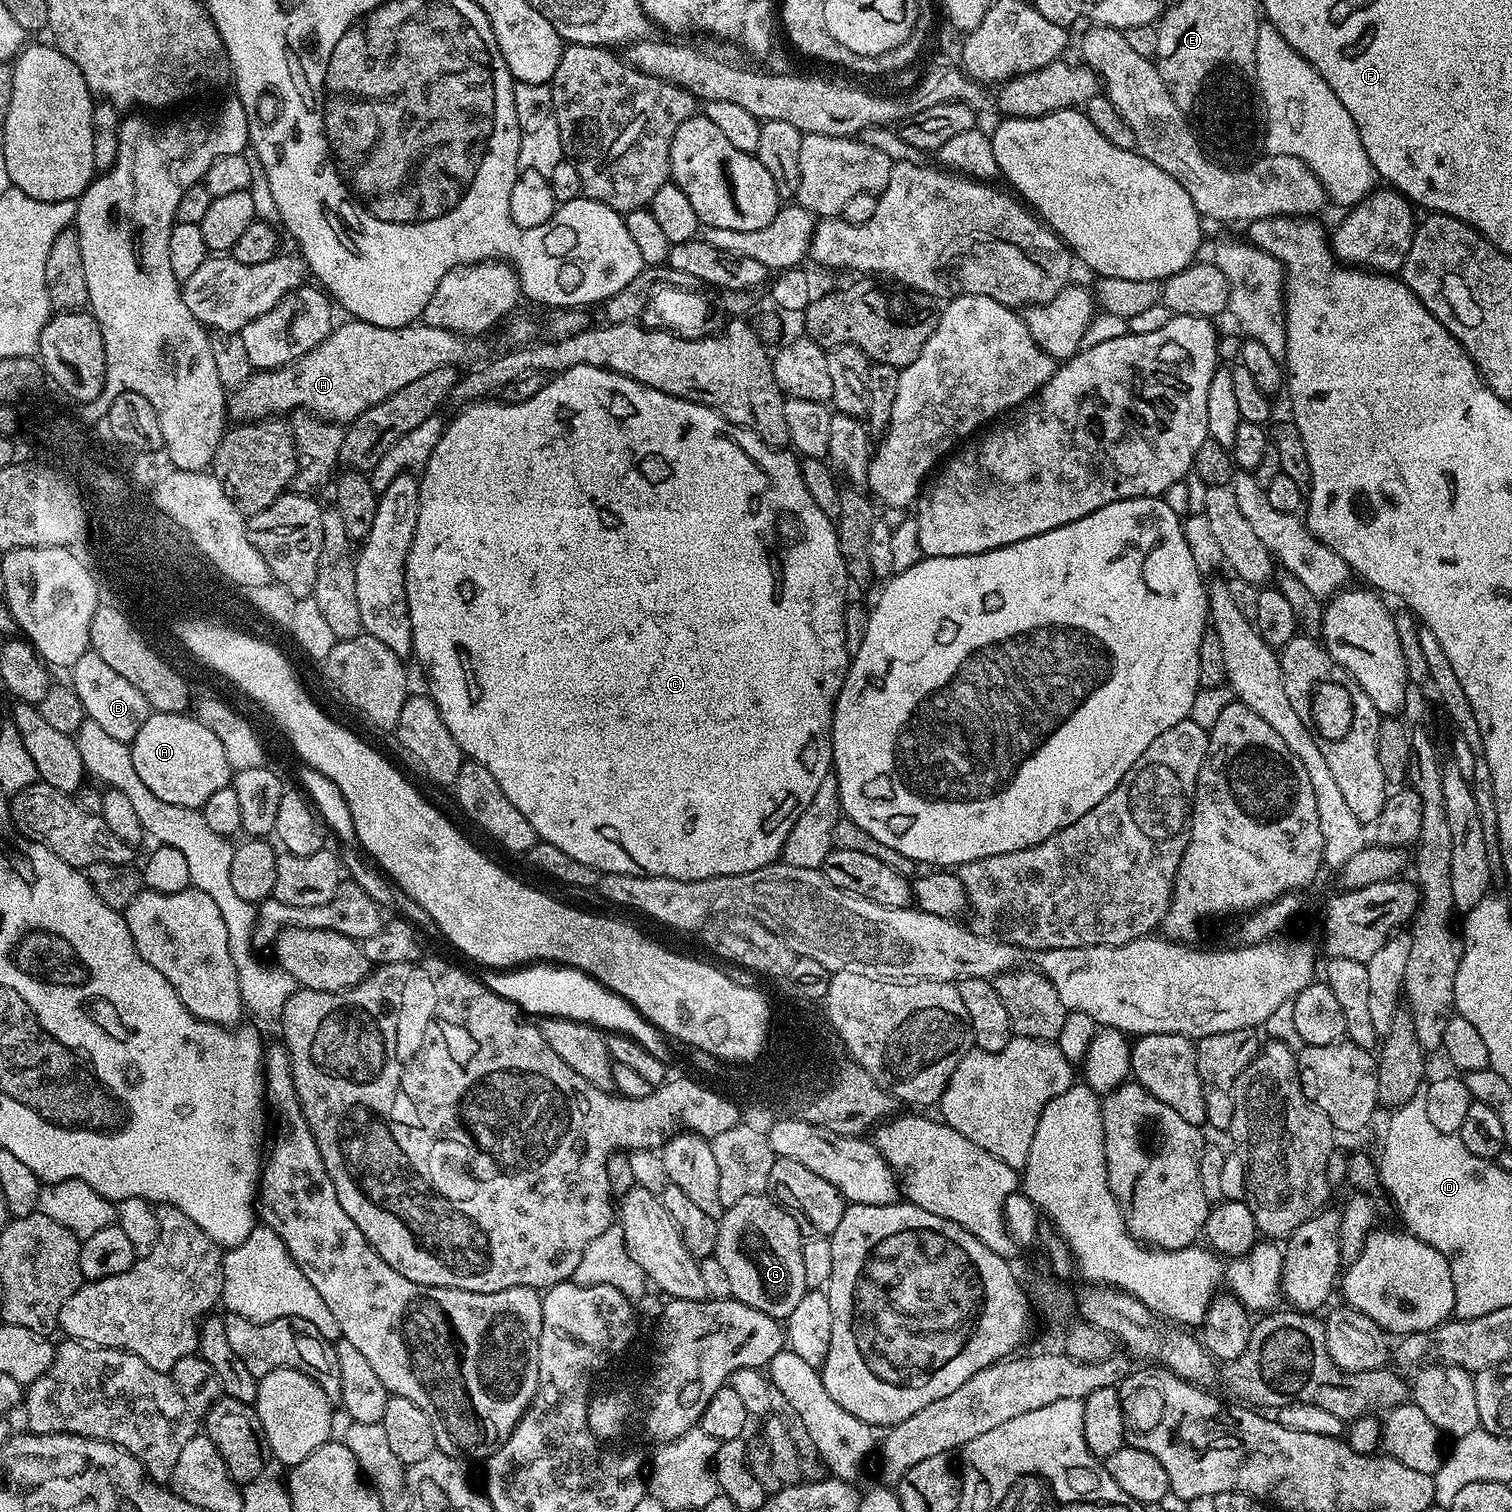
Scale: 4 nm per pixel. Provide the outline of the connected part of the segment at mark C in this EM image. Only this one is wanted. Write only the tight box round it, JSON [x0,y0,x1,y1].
[404,364,850,880]

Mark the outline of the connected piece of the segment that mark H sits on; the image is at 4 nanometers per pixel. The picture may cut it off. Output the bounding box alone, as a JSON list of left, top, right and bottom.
[226,318,480,426]

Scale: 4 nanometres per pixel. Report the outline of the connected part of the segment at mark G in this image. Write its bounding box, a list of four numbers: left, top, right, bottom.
[714,1195,809,1321]

